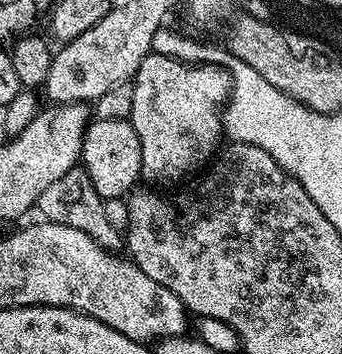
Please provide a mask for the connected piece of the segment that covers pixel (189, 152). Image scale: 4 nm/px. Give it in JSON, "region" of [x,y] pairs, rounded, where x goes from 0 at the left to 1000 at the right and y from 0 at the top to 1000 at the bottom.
{"region":[[[439,147],[418,181],[406,181],[406,203],[386,234],[395,285],[383,294],[374,342],[389,347],[395,384],[406,384],[406,407],[418,418],[412,500],[427,517],[518,514],[573,469],[596,472],[637,432],[635,398],[652,390],[652,302],[670,282],[670,251],[681,243],[661,198],[643,186],[526,175],[500,158]]]}

